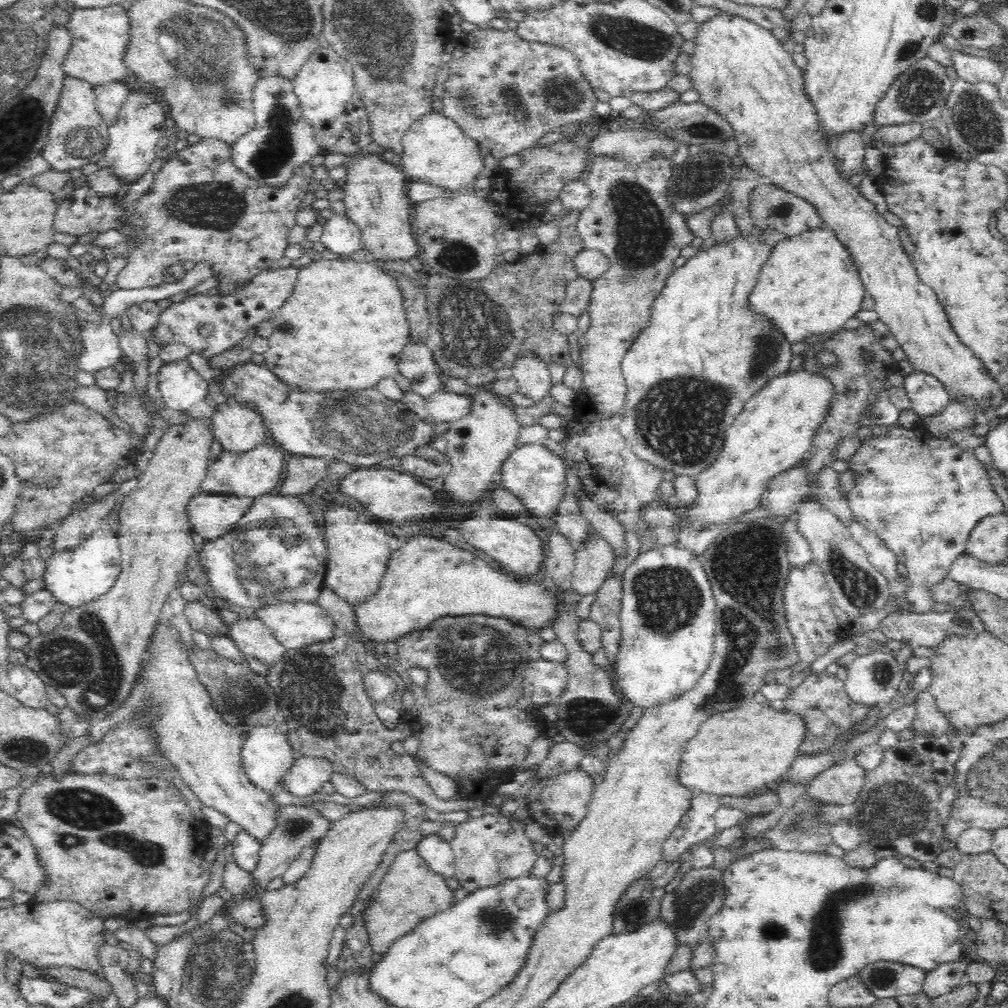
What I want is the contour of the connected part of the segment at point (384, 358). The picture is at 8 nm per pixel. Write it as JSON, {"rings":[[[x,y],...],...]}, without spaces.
{"rings":[[[370,257],[363,260],[340,260],[340,258],[338,260],[318,260],[318,262],[310,262],[308,266],[300,268],[298,281],[292,295],[272,318],[272,327],[274,328],[274,332],[267,339],[270,344],[270,350],[263,354],[264,362],[286,384],[297,384],[313,392],[370,388],[375,387],[376,383],[382,380],[382,378],[388,376],[398,378],[398,376],[402,376],[403,374],[400,374],[398,363],[400,362],[404,347],[408,344],[410,338],[412,338],[410,324],[407,320],[406,299],[404,299],[404,293],[400,289],[400,284],[392,274],[386,274]]]}

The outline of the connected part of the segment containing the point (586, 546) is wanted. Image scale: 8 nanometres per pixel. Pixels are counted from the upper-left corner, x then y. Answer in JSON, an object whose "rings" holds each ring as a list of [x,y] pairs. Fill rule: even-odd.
{"rings":[[[588,522],[588,534],[576,551],[571,590],[583,597],[593,594],[609,576],[615,561],[615,550]]]}

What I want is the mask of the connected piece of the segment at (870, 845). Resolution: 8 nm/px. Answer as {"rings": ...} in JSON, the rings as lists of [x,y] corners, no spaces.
{"rings":[[[915,736],[913,740],[900,740],[893,748],[884,750],[880,767],[876,768],[876,770],[872,772],[868,772],[868,774],[865,774],[861,794],[859,795],[858,800],[854,803],[854,806],[856,806],[856,812],[851,814],[848,819],[854,827],[859,829],[862,839],[861,844],[868,850],[871,850],[877,858],[904,855],[911,856],[912,858],[920,861],[936,861],[937,856],[943,851],[942,847],[940,847],[940,838],[942,838],[943,834],[943,824],[949,817],[951,805],[954,801],[954,796],[956,796],[956,792],[953,788],[953,781],[955,776],[955,765],[960,757],[962,746],[963,738],[957,736],[940,736],[938,738],[935,738],[934,736]]]}

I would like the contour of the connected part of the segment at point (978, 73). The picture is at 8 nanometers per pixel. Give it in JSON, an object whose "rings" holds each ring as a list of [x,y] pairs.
{"rings":[[[954,50],[952,52],[953,68],[964,80],[988,80],[999,84],[1004,76],[1001,66],[990,58],[972,56],[970,53]]]}

